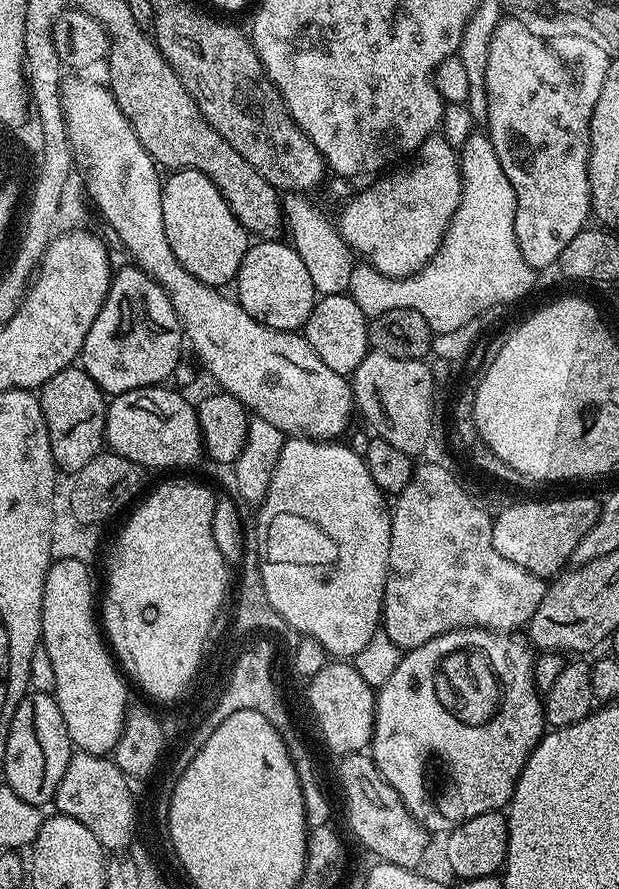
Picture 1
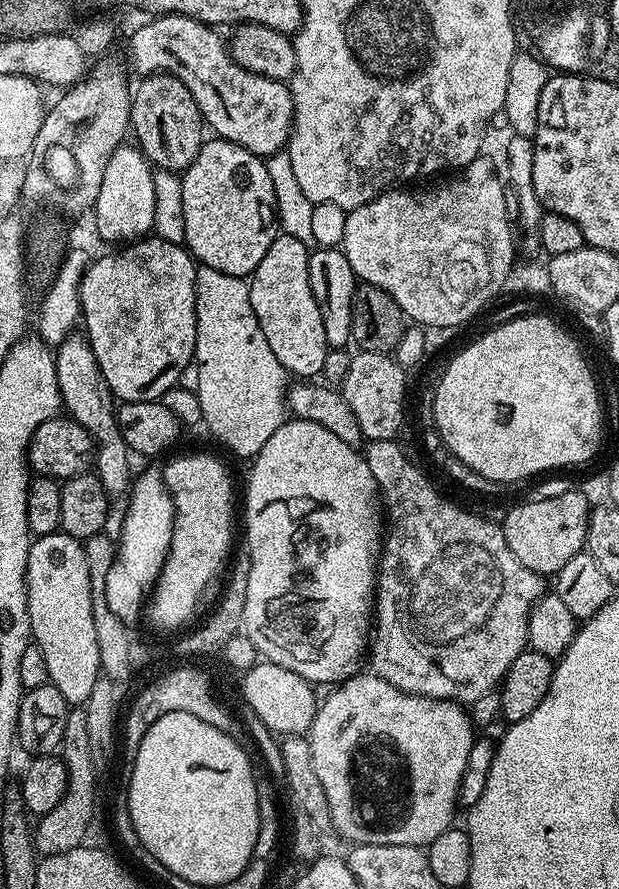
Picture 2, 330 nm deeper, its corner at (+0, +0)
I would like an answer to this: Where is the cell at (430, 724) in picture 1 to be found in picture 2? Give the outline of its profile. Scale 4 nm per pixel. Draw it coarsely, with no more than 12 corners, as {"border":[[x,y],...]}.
{"border":[[375,674],[310,729],[328,819],[427,846],[472,756],[455,700]]}

